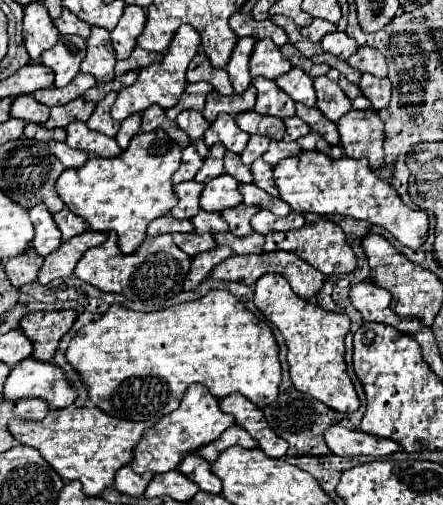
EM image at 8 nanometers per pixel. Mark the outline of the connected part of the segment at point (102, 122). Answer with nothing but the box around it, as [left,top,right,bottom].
[87,92,119,136]

